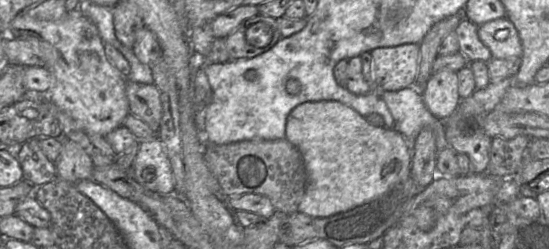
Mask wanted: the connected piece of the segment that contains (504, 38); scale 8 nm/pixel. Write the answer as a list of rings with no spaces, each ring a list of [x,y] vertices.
[[[508,18],[490,20],[478,26],[478,36],[493,58],[521,58],[522,43],[515,25]]]

